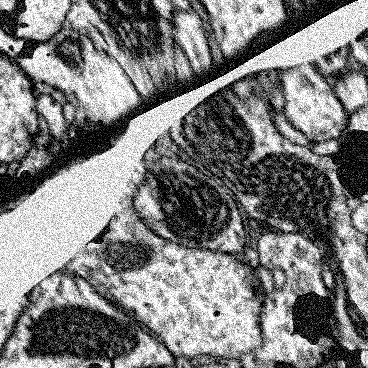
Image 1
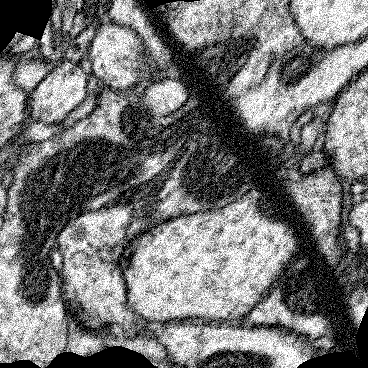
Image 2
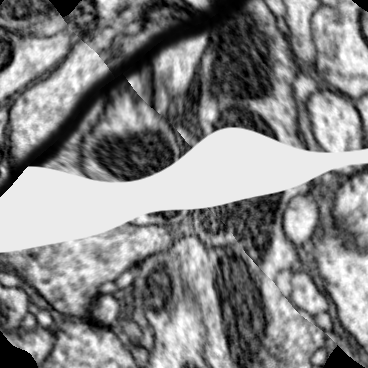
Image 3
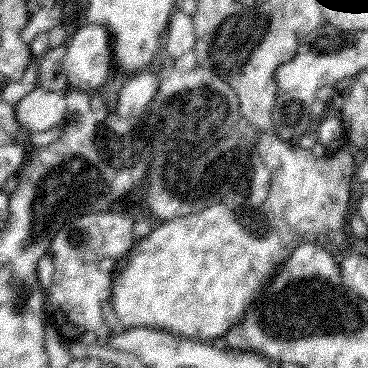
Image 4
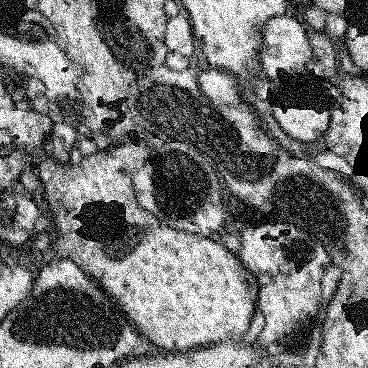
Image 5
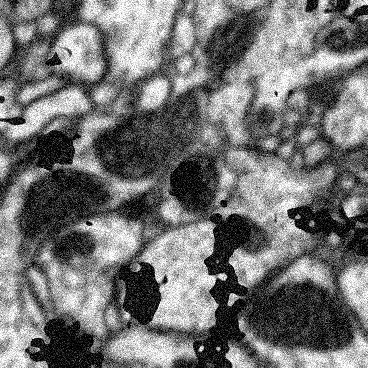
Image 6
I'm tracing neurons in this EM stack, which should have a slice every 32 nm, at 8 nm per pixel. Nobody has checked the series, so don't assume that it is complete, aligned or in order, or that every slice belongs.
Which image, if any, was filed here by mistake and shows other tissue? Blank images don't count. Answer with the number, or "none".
none

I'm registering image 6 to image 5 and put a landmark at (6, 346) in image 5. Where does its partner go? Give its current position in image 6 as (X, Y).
(355, 352)

